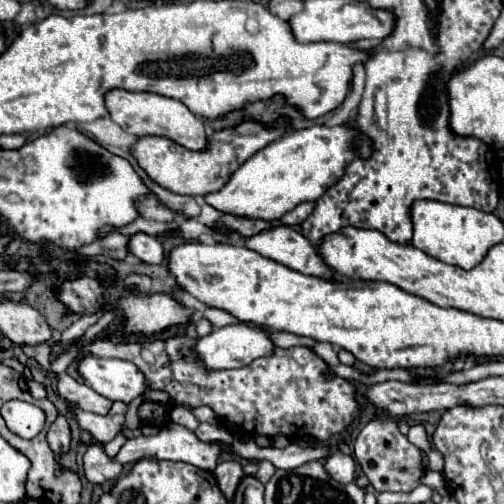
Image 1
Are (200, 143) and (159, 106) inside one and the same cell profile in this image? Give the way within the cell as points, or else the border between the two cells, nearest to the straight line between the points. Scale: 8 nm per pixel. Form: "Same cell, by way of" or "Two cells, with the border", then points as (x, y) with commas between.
Same cell, by way of (185, 120)

